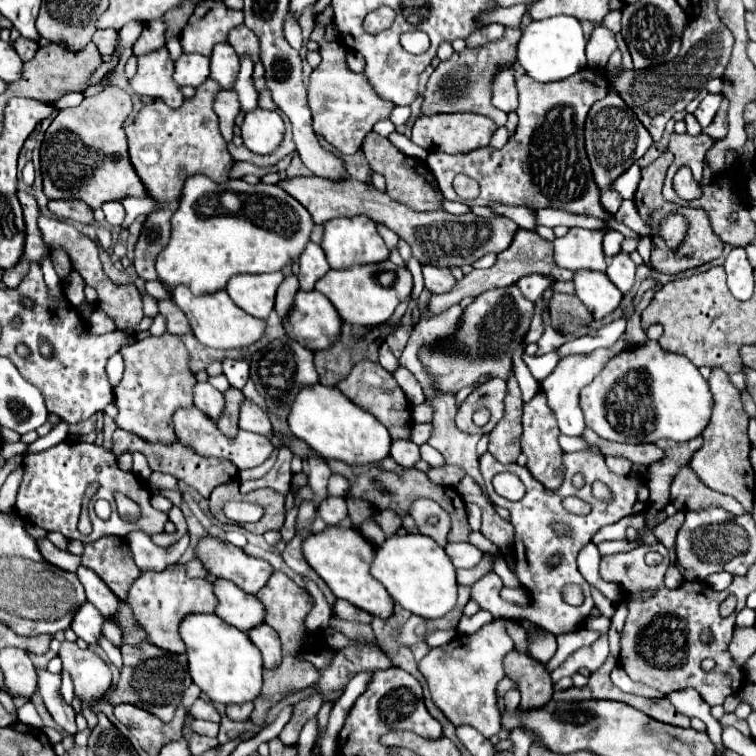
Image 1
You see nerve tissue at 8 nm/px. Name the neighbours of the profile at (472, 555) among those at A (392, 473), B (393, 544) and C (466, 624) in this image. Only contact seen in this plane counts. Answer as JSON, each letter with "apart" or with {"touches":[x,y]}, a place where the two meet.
{"A":{"touches":[458,541]},"B":{"touches":[449,558]},"C":"apart"}

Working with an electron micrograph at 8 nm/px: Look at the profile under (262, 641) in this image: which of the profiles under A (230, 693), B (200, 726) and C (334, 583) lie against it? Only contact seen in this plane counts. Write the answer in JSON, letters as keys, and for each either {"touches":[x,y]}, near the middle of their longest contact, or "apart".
{"A":{"touches":[256,648]},"B":"apart","C":"apart"}

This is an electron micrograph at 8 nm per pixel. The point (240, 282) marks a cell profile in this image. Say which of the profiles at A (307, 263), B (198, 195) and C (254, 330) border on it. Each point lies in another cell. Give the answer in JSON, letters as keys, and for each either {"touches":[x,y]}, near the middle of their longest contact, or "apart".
{"A":"apart","B":{"touches":[252,273]},"C":{"touches":[242,308]}}

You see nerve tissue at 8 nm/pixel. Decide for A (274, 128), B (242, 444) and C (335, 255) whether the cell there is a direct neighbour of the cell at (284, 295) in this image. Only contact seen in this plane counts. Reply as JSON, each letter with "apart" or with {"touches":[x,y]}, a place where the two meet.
{"A":"apart","B":"apart","C":"apart"}

